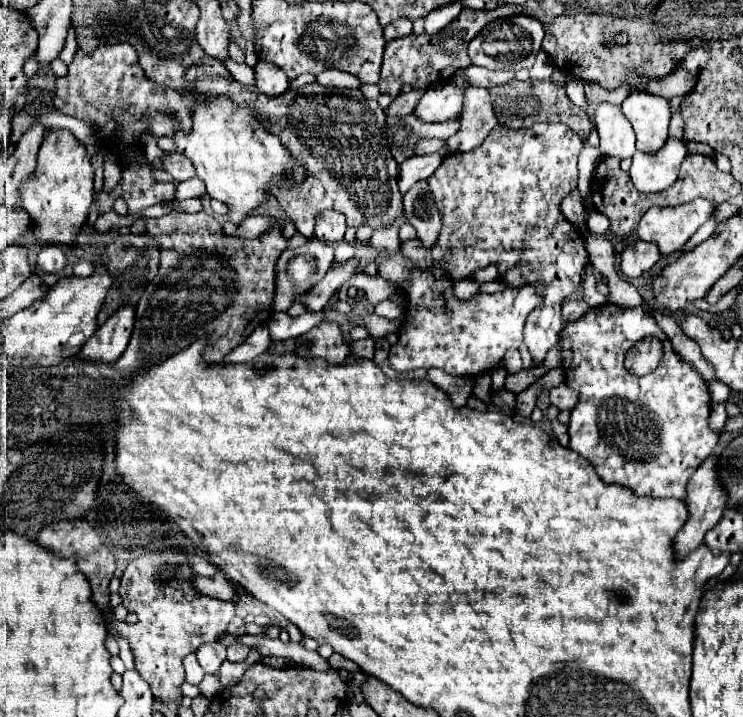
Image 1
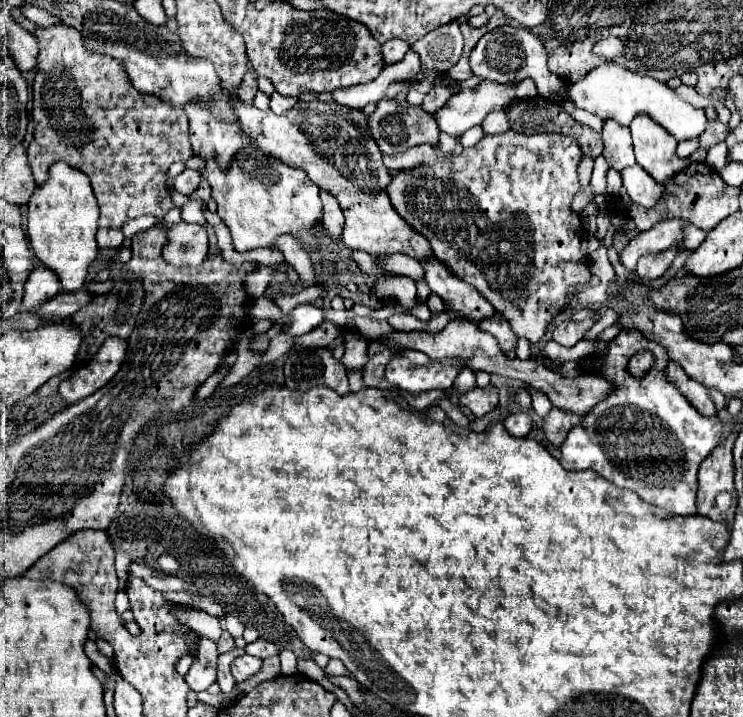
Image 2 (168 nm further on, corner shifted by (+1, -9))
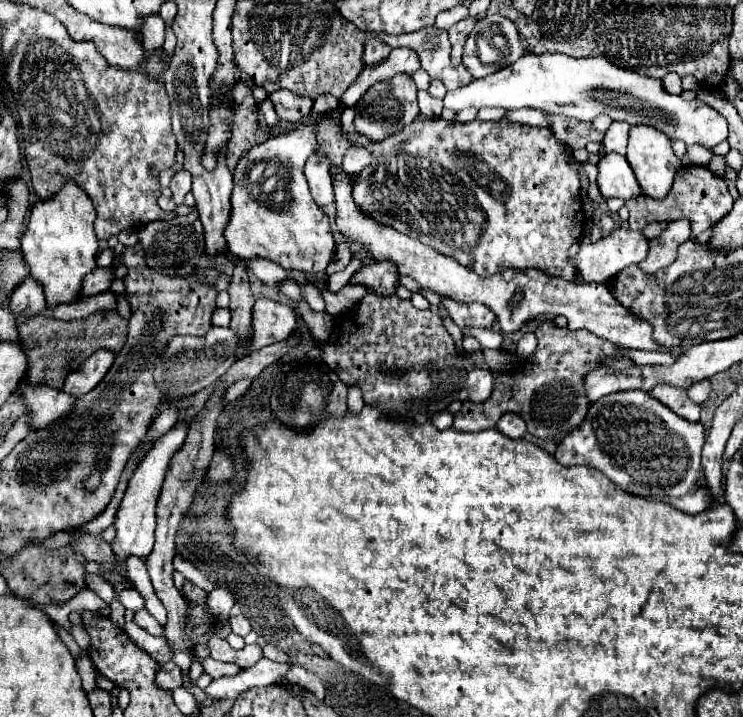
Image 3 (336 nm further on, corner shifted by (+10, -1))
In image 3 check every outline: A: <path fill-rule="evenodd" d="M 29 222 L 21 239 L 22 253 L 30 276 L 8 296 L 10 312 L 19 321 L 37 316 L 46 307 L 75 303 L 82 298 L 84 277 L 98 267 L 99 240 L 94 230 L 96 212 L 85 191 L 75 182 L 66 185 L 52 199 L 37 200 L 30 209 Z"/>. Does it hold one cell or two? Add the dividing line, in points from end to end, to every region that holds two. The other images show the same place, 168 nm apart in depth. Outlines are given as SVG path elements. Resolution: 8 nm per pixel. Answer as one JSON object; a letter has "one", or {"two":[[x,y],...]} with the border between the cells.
{"A":{"two":[[29,276],[42,288],[45,302],[48,306]]}}

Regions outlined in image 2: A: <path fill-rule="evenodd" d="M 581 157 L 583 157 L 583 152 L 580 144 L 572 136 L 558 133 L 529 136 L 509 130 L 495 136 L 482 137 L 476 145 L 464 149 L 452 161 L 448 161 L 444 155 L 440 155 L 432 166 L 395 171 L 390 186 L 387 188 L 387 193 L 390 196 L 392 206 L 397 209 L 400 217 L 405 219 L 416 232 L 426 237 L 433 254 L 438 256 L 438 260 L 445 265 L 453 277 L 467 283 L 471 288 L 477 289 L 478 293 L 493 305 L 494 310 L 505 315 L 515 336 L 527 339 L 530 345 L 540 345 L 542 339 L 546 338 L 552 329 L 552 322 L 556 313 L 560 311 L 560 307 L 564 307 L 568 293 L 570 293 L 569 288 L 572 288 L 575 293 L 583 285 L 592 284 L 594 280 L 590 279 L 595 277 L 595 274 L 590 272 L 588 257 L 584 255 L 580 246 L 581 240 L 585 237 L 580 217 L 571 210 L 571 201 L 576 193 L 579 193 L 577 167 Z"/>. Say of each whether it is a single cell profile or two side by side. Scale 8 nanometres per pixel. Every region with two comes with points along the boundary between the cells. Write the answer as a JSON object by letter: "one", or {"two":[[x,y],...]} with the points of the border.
{"A":"one"}

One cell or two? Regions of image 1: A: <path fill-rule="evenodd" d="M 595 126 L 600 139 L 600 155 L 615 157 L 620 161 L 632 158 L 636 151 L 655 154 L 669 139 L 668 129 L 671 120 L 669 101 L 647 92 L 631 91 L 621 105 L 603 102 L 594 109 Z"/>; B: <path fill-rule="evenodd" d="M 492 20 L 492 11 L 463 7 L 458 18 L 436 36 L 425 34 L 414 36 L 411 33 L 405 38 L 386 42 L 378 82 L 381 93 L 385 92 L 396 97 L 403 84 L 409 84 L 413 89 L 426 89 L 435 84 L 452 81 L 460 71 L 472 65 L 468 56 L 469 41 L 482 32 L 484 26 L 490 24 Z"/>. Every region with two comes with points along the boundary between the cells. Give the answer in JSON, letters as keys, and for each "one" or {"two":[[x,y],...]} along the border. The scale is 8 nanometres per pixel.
{"A":{"two":[[620,106],[620,110],[628,119],[635,134],[636,150]]},"B":"one"}

